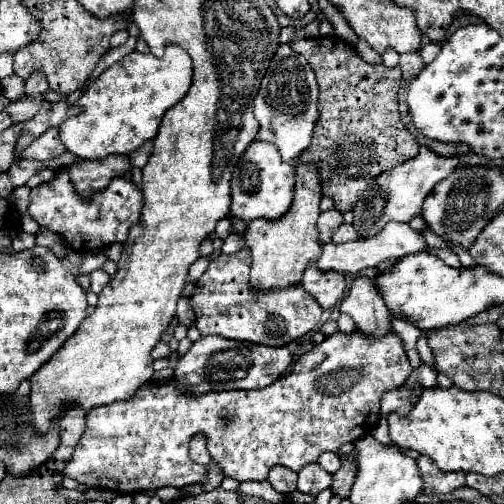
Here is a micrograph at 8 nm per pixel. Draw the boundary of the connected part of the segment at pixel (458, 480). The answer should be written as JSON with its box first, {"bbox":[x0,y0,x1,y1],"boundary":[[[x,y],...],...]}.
{"bbox":[417,457,465,495],"boundary":[[[429,457],[417,459],[425,495],[447,495],[465,487],[465,473],[445,473]]]}

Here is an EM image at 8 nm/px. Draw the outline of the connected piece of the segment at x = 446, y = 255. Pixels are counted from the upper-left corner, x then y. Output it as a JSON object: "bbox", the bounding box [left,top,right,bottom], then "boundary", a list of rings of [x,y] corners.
{"bbox":[427,247,461,267],"boundary":[[[427,247],[427,251],[429,251],[429,253],[439,255],[439,257],[441,257],[447,265],[451,265],[451,267],[461,267],[461,263],[459,263],[457,255],[455,255],[455,253],[451,253],[451,251],[447,251],[447,249],[431,249],[431,247]]]}

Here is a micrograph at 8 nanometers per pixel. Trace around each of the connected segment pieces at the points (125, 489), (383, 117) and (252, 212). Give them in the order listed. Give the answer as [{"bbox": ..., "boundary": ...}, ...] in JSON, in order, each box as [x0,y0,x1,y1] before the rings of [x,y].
[{"bbox":[63,331,413,495],"boundary":[[[337,331],[301,355],[289,373],[281,375],[281,379],[273,381],[271,387],[265,389],[183,395],[173,379],[169,379],[165,385],[155,385],[155,381],[149,381],[143,383],[131,399],[89,409],[85,433],[63,475],[89,487],[129,495],[139,491],[155,491],[161,487],[181,489],[191,483],[203,483],[207,479],[207,467],[193,463],[187,455],[189,441],[195,433],[203,433],[207,437],[209,455],[221,469],[223,477],[235,481],[265,481],[273,465],[285,465],[293,471],[299,471],[303,465],[315,463],[321,453],[339,451],[341,445],[369,435],[379,421],[381,395],[389,389],[401,387],[411,371],[413,369],[405,353],[403,339],[395,331],[389,331],[383,337],[365,335],[361,331]]]},{"bbox":[289,35,419,211],"boundary":[[[319,35],[319,37],[301,37],[289,43],[293,51],[303,55],[319,85],[319,119],[315,123],[313,141],[309,149],[305,151],[303,159],[313,161],[319,165],[321,181],[323,181],[323,195],[329,195],[335,201],[335,207],[339,211],[351,211],[357,199],[365,193],[371,179],[387,169],[393,169],[397,163],[411,159],[417,155],[419,145],[415,137],[409,133],[409,129],[403,125],[399,115],[399,103],[397,103],[397,91],[401,87],[401,69],[397,67],[385,67],[385,65],[371,65],[367,63],[357,49],[347,43],[345,39],[339,39],[337,35]]]},{"bbox":[231,141,295,221],"boundary":[[[253,141],[241,155],[241,161],[237,161],[235,173],[231,177],[231,215],[243,221],[257,217],[279,219],[291,205],[293,185],[295,169],[281,159],[277,147],[273,147],[273,143]]]}]

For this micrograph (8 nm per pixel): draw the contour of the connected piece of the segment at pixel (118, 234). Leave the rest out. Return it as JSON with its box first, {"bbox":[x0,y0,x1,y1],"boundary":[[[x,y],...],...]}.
{"bbox":[29,169,141,253],"boundary":[[[59,169],[49,183],[41,183],[39,187],[31,189],[29,195],[29,215],[47,229],[59,233],[73,251],[91,253],[109,247],[111,243],[123,243],[127,239],[129,227],[141,219],[141,191],[135,187],[133,181],[115,177],[111,183],[95,193],[89,203],[75,197],[73,185],[65,169]]]}

